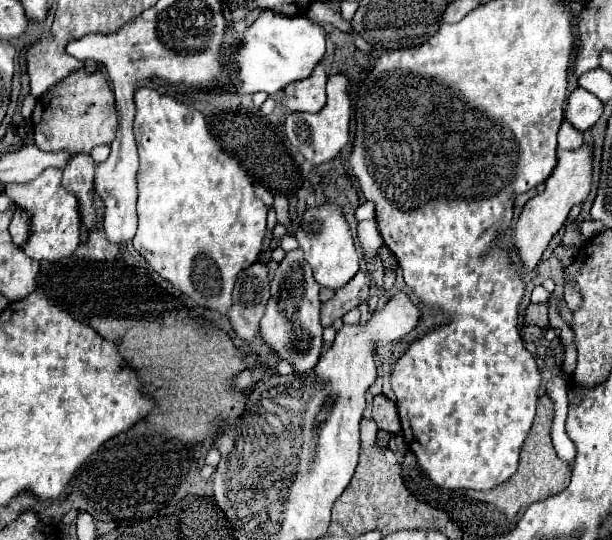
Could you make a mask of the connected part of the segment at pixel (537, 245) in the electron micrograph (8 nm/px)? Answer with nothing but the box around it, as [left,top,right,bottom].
[513,147,591,257]

